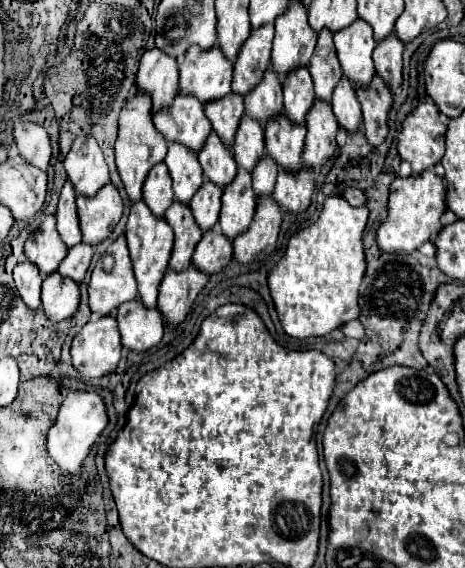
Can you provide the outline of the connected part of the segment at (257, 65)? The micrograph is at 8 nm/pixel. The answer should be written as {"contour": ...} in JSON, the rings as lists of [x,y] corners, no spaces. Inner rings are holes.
{"contour":[[[263,25],[259,31],[251,31],[251,39],[243,43],[239,59],[235,59],[231,91],[237,95],[247,95],[263,77],[263,71],[271,63],[271,41],[273,25]]]}

